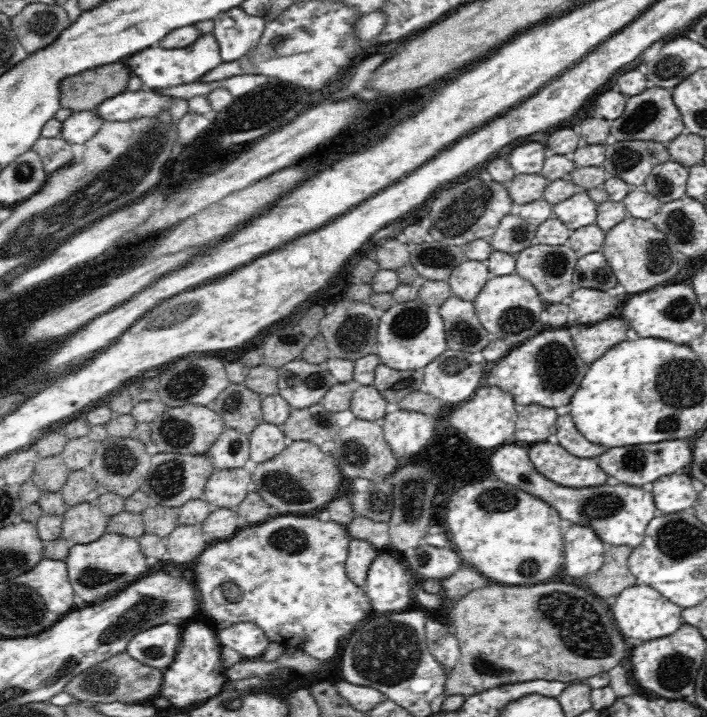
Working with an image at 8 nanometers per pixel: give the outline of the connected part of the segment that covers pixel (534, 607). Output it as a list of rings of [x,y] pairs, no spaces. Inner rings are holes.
[[[560,582],[550,584],[534,584],[534,586],[484,586],[476,588],[457,599],[448,599],[441,592],[430,594],[424,588],[415,592],[414,602],[422,604],[428,610],[440,610],[456,626],[455,637],[459,646],[459,657],[454,668],[447,675],[446,694],[462,694],[467,697],[505,684],[528,682],[531,680],[566,680],[572,678],[588,678],[598,672],[608,672],[618,666],[618,662],[626,656],[626,644],[620,638],[620,632],[614,632],[614,622],[608,610],[588,592]]]

